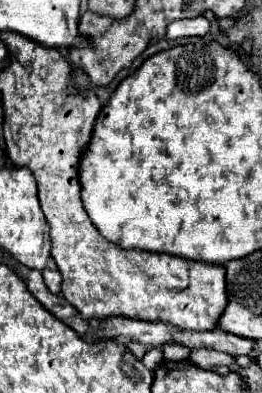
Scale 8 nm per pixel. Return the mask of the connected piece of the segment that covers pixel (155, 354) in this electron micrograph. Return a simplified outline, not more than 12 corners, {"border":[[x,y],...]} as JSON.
{"border":[[150,348],[142,356],[142,364],[154,370],[162,362],[162,350]]}

